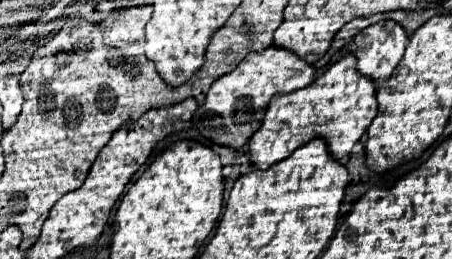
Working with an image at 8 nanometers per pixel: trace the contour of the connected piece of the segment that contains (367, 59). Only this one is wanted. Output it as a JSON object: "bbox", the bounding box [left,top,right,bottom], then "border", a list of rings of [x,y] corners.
{"bbox":[352,19,408,81],"border":[[[392,19],[378,21],[362,29],[352,43],[352,53],[358,59],[358,71],[374,81],[388,79],[400,63],[406,49],[408,33]]]}

